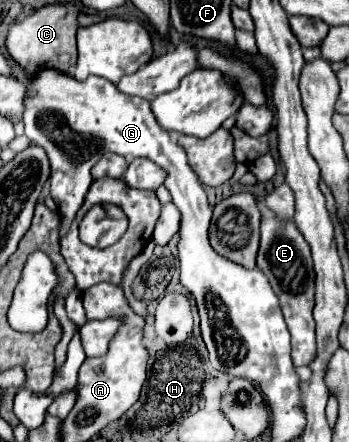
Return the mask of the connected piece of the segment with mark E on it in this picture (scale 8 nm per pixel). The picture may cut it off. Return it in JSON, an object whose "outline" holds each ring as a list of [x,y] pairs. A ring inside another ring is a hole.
{"outline":[[[263,217],[261,221],[261,247],[257,255],[257,265],[269,279],[273,291],[279,297],[283,317],[287,329],[291,333],[291,347],[293,347],[293,363],[297,367],[309,365],[315,355],[315,321],[313,321],[313,299],[315,299],[315,271],[311,265],[311,251],[299,229],[293,221],[283,221],[277,217]]]}

